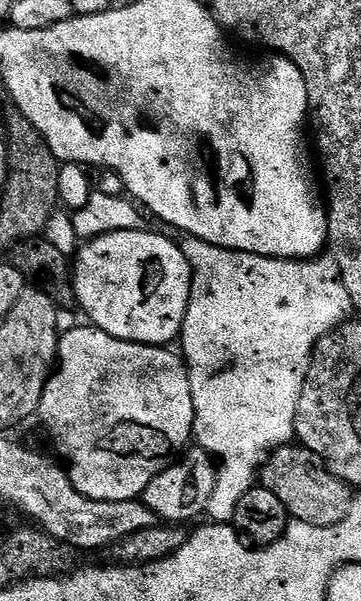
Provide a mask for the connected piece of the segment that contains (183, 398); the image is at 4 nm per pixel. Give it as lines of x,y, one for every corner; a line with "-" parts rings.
86,326
87,328
71,328
59,337
59,359
57,367
52,371
43,397
39,403
38,415
43,416
47,428
51,431
53,439
59,443
65,459
71,463
69,475
73,486
82,496
88,496
91,500
108,500
109,502
121,502
142,497
145,486
157,478
170,464
192,443
195,430
195,407
193,406
193,390
191,389
191,374
187,371
187,365
178,355
175,356
163,346
149,344
131,344
128,340
118,340
109,334
105,334
100,328

